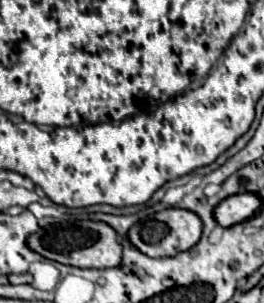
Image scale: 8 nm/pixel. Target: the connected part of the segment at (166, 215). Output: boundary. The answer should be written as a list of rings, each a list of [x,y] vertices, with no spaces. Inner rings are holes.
[[[166,208],[162,212],[156,212],[154,216],[146,218],[144,222],[138,222],[130,228],[128,232],[132,244],[140,248],[144,254],[152,258],[162,258],[162,256],[176,256],[178,252],[190,250],[202,236],[202,220],[198,214],[182,208]]]

